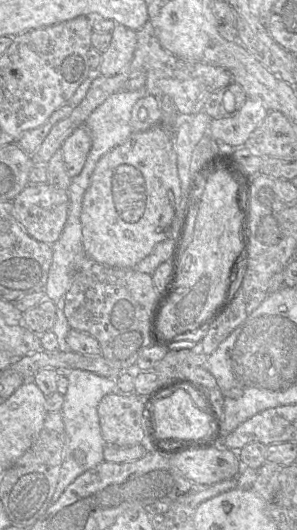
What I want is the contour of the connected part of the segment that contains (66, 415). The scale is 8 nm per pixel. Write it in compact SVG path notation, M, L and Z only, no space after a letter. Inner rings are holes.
M81 369L57 371L59 375L64 375L68 379L69 384L68 390L64 395L64 404L61 410L65 427L64 459L60 468L58 484L51 499L51 504L58 501L65 489L74 482L77 477L104 461L103 450L107 444L101 434L98 415L98 405L101 399L108 394L120 396L128 395L120 390L116 383L116 378L103 377ZM76 449L81 449L85 452L85 463L79 464L75 461L73 452Z

